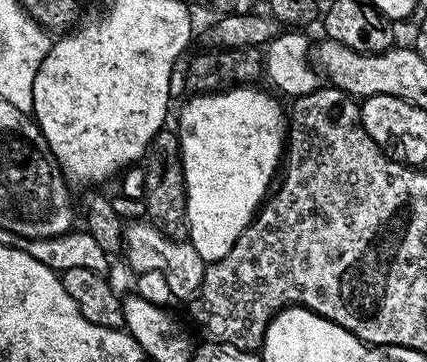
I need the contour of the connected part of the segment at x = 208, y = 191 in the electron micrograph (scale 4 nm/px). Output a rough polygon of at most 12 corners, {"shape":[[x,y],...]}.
{"shape":[[256,85],[180,111],[186,239],[234,249],[286,151]]}

